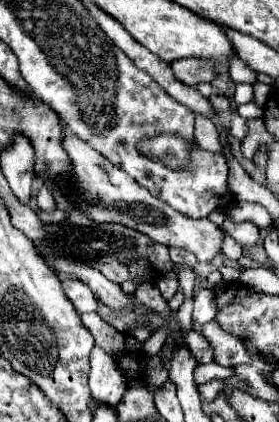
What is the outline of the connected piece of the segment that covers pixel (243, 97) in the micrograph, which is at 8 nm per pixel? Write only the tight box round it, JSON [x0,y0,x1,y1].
[234,83,253,106]

